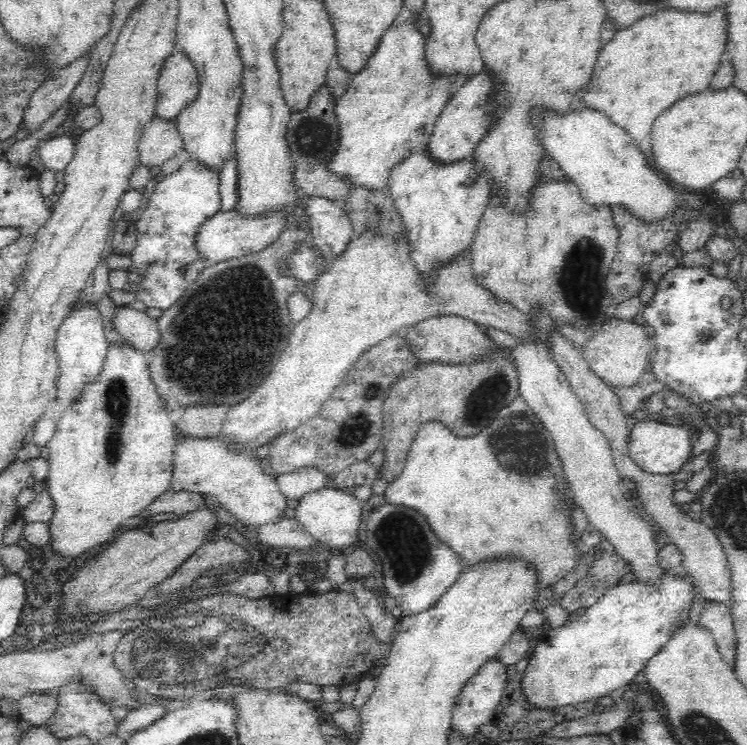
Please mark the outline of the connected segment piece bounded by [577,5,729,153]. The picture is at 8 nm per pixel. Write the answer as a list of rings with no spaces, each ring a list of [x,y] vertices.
[[[718,6],[710,12],[684,12],[676,8],[656,10],[633,22],[626,30],[619,30],[600,50],[589,81],[579,90],[577,102],[588,108],[600,110],[616,126],[623,128],[643,153],[651,151],[653,124],[668,106],[679,98],[704,90],[722,66],[722,54],[728,43],[727,8]]]

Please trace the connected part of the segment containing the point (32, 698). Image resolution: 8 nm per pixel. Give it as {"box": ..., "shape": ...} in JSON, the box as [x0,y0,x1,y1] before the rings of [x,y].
{"box":[16,692,58,726],"shape":[[[34,692],[28,693],[16,702],[16,716],[20,716],[30,726],[43,726],[54,714],[58,706],[54,693]]]}

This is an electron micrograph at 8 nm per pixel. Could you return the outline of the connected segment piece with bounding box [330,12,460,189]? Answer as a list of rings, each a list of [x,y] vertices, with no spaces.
[[[403,14],[382,34],[374,54],[366,61],[349,82],[346,92],[337,99],[337,118],[340,125],[340,142],[330,169],[346,175],[352,186],[364,185],[379,189],[387,185],[390,169],[414,151],[426,148],[434,130],[434,124],[452,96],[452,88],[460,83],[456,73],[434,73],[426,61],[426,38],[418,30],[418,22],[425,14]]]

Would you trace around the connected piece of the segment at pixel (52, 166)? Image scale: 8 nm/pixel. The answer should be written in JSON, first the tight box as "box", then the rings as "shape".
{"box":[37,132,75,171],"shape":[[[58,132],[53,139],[37,149],[37,165],[42,165],[46,170],[62,171],[70,162],[75,146],[75,135]]]}

